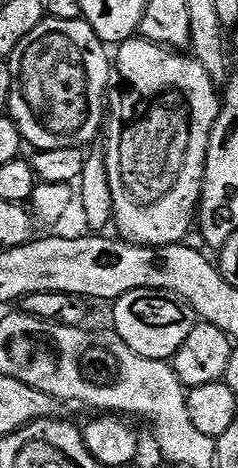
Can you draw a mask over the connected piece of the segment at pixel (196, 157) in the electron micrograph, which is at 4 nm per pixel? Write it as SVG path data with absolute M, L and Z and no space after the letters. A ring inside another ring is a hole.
M135 37L133 39L129 39L127 43L121 44L117 48L116 51L116 75L122 78L122 83L126 86L126 92L122 95L122 100L118 103L118 108L113 108L112 114L108 119L108 135L110 131L110 140L107 143L104 143L104 150L106 152L106 164L108 165L108 185L110 186L110 205L112 208L112 223L116 228L118 226L117 234L121 236L125 242L128 243L139 243L141 247L167 247L168 245L172 245L173 243L181 243L187 233L189 233L196 223L196 212L198 210L198 204L202 198L202 178L204 177L204 173L206 172L206 154L208 153L208 145L210 144L210 134L212 133L212 129L214 128L214 123L218 120L218 112L220 110L220 95L219 92L212 85L212 81L208 77L208 73L204 73L204 65L200 65L197 59L191 57L186 53L179 53L177 50L171 49L169 47L161 47L160 45L156 45L155 43L149 43L147 39L143 39L141 37Z

